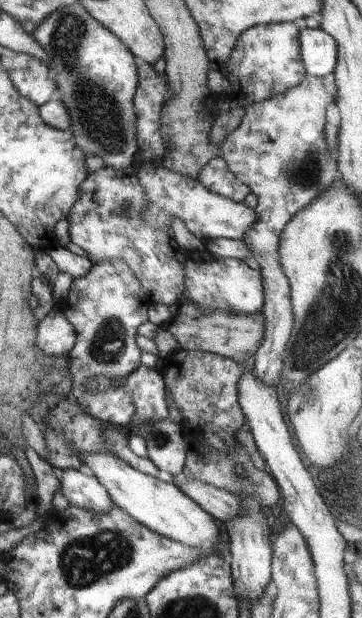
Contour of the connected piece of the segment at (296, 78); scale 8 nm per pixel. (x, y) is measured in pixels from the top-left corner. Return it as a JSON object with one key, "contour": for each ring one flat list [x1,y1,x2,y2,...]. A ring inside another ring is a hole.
{"contour":[[295,22,261,24,250,27,237,41,229,62,219,67,231,88,239,83,239,93,245,95,245,102,259,103,275,95,297,87,307,77,301,60,299,46,300,29]]}

